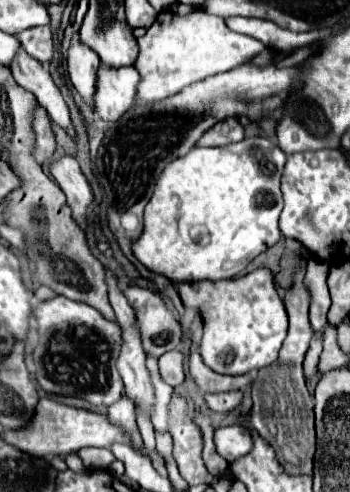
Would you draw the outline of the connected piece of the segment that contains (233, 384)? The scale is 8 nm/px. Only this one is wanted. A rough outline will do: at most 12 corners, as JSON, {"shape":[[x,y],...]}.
{"shape":[[190,349],[190,373],[202,393],[246,389],[252,375],[220,375]]}

